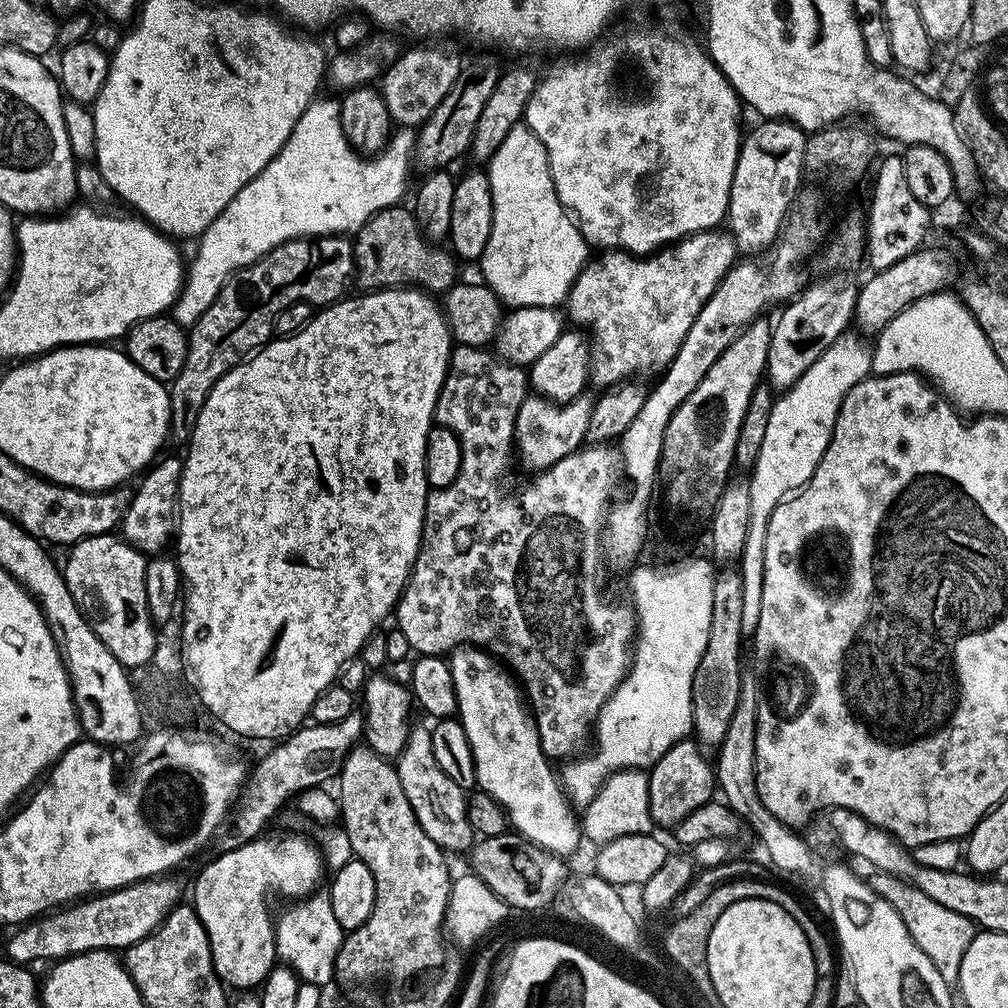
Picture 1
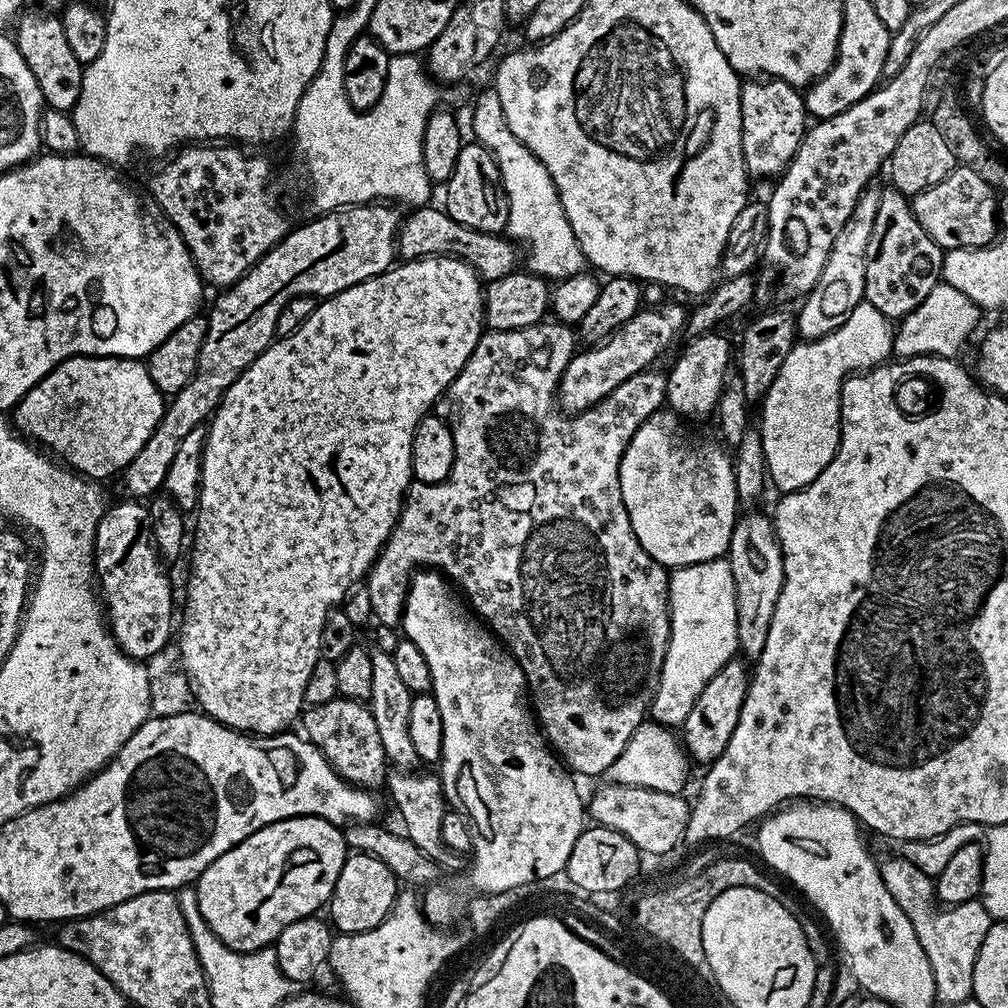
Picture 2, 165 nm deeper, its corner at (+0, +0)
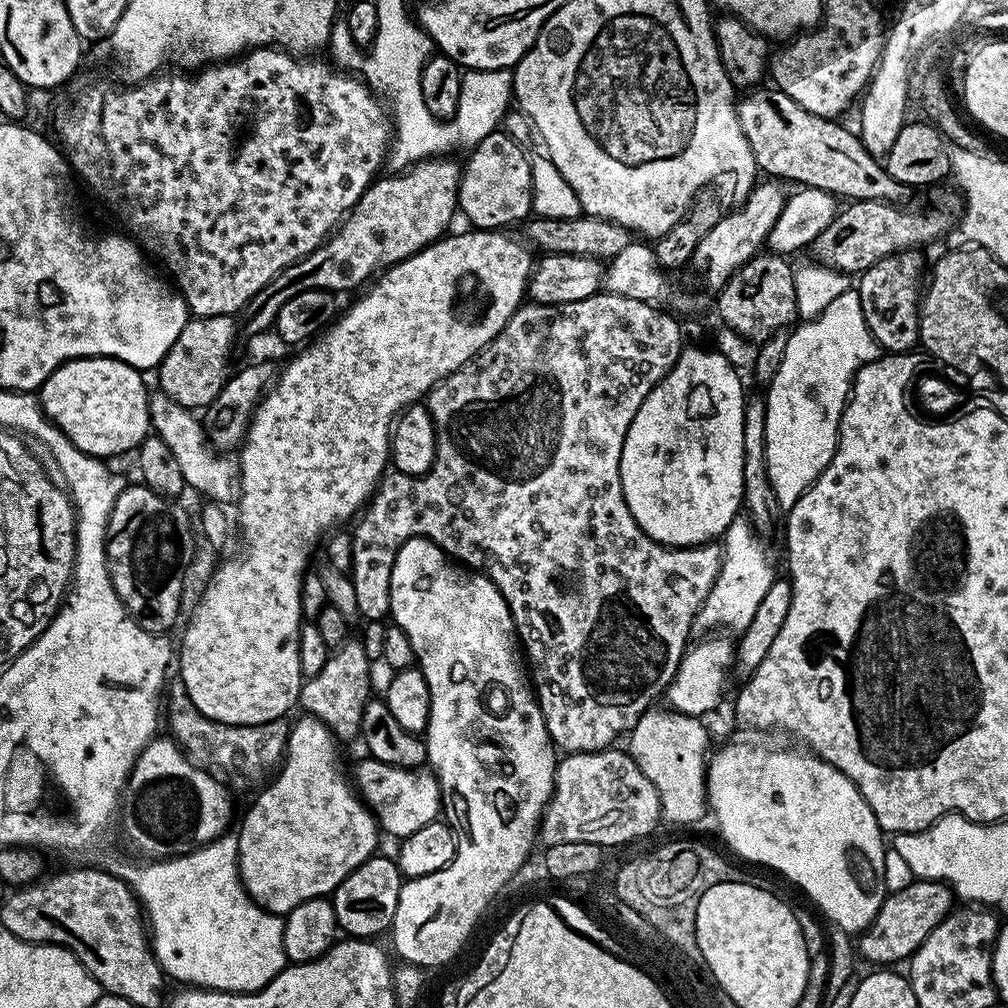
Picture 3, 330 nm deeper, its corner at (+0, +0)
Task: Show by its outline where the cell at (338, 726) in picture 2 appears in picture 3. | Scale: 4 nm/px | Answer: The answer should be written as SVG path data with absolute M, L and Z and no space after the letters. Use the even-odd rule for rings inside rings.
M348 638L329 655L326 666L318 670L318 674L307 677L300 685L299 707L304 707L303 711L314 719L322 721L332 732L337 741L356 740L360 734L360 723L362 722L362 710L366 702L373 695L372 680L368 675L371 674L373 665L370 663L366 650L361 641L356 638Z

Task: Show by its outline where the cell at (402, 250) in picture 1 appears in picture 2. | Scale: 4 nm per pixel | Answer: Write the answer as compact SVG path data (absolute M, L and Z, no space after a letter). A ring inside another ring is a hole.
M413 207L409 211L412 213L401 219L400 231L396 234L396 251L401 261L421 260L427 256L454 256L465 260L484 282L506 278L506 274L517 271L518 248L507 235L470 230L470 226L454 222L454 218L450 218L443 207L432 207Z

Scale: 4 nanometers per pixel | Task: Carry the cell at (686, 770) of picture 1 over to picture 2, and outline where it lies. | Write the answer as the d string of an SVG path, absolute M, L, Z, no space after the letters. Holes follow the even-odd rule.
M733 658L718 670L718 674L714 674L714 678L710 678L710 682L706 682L706 686L702 686L702 694L698 694L682 725L682 744L693 761L701 760L704 766L708 766L720 757L722 750L726 750L726 742L730 742L730 734L734 734L734 726L738 726L749 679L749 665L743 659Z

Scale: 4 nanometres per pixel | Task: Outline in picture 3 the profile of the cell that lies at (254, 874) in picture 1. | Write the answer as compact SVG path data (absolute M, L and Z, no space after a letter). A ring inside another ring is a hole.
M304 714L301 717L297 724L291 725L286 755L278 768L280 773L269 788L257 794L236 836L240 880L245 890L255 904L277 914L290 913L302 902L319 900L335 892L359 864L377 851L376 818L354 791L346 772L340 769L340 756L336 753L338 744L332 732L313 716Z

